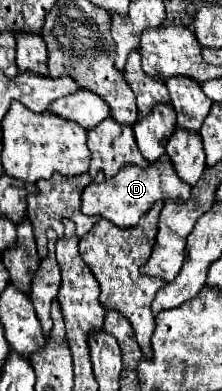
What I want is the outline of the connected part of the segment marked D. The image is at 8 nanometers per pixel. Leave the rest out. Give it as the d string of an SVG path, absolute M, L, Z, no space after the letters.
M162 155L160 159L158 159L158 163L150 163L148 167L132 167L132 165L128 165L128 167L122 167L112 179L106 179L106 181L102 181L102 183L90 183L86 189L84 189L84 193L82 193L82 213L84 215L100 215L100 217L104 217L104 219L108 219L108 221L112 221L114 225L118 225L118 227L134 227L136 223L138 223L138 219L158 201L158 199L188 199L190 197L190 189L192 187L188 187L188 183L184 183L178 175L176 175L176 169L172 167L172 161L168 159L168 155Z

